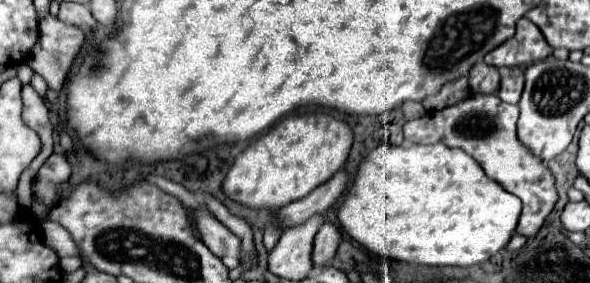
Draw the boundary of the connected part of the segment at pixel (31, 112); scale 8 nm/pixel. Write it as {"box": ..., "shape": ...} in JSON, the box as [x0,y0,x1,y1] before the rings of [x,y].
{"box":[23,85,53,173],"shape":[[[31,85],[23,87],[23,123],[39,133],[41,152],[29,166],[31,173],[37,173],[46,159],[53,153],[53,125],[43,99],[33,91]]]}

